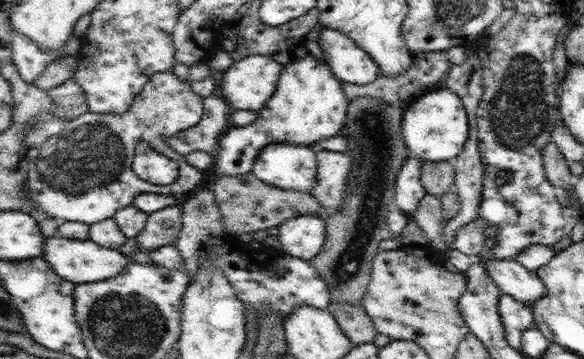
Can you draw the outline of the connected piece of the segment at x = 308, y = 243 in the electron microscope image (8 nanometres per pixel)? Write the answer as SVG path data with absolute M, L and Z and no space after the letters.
M314 214L298 215L275 229L283 253L309 261L326 244L326 221Z

